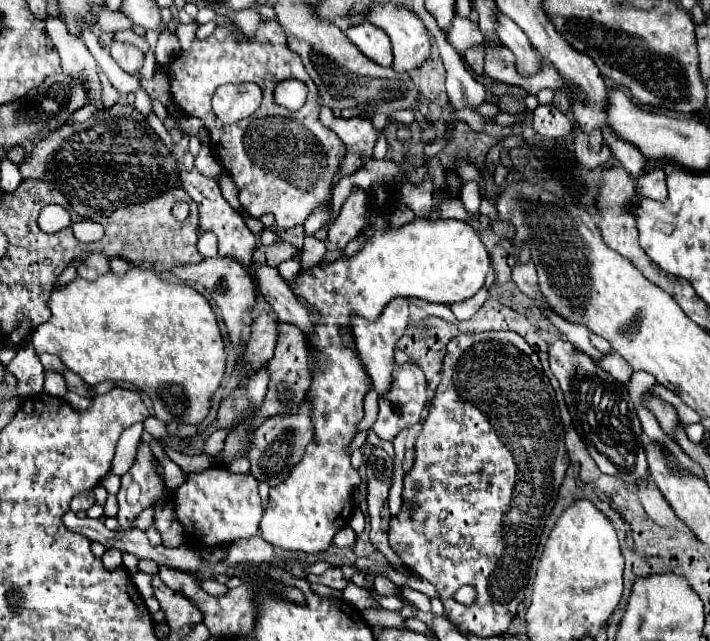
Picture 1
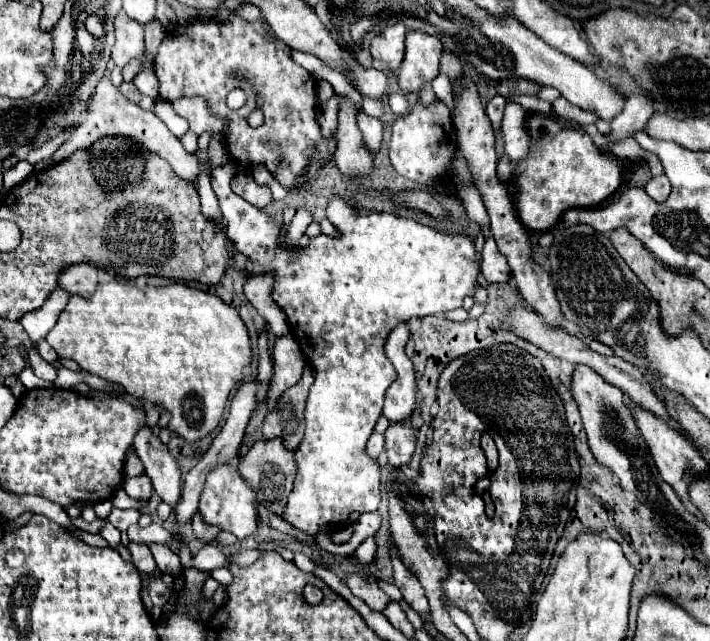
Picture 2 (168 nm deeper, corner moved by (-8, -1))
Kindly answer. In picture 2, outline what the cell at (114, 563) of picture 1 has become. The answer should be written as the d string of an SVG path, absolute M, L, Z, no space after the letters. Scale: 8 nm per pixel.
M105 522L105 526L101 528L101 536L109 542L109 546L111 546L113 550L117 550L117 546L121 544L121 532L119 532L115 526L111 526L109 522Z

